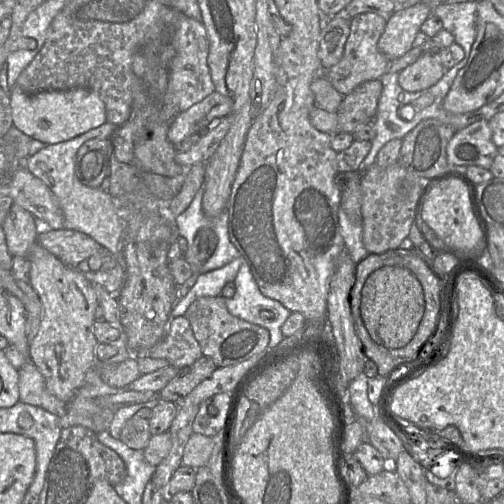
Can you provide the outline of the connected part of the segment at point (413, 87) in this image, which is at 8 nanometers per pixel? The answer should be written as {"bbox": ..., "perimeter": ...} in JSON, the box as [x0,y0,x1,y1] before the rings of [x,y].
{"bbox":[398,55,446,91],"perimeter":[[[424,55],[400,71],[398,81],[405,91],[426,91],[443,77],[446,70],[437,55]]]}

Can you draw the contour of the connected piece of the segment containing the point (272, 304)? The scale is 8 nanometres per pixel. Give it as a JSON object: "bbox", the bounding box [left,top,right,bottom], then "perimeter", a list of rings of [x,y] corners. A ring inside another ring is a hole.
{"bbox":[223,261,291,350],"perimeter":[[[246,261],[240,266],[234,285],[234,296],[223,297],[227,310],[233,316],[266,328],[270,333],[268,350],[273,350],[284,339],[281,327],[291,311],[280,302],[261,293]],[[263,310],[271,311],[274,318],[263,318],[261,316]]]}

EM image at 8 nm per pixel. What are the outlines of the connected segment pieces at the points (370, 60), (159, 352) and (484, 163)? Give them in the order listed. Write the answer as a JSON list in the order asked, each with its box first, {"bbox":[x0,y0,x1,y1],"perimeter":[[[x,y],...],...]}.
[{"bbox":[325,13,391,96],"perimeter":[[[363,13],[351,19],[350,34],[342,58],[338,63],[325,70],[325,76],[343,96],[348,95],[364,82],[380,80],[388,72],[391,60],[378,50],[378,41],[386,24],[387,19],[375,13]]]},{"bbox":[147,316,203,369],"perimeter":[[[186,316],[170,318],[166,334],[147,353],[152,358],[162,358],[180,369],[193,364],[203,354]]]},{"bbox":[447,120,498,170],"perimeter":[[[478,120],[456,131],[447,145],[450,167],[479,166],[490,170],[498,147],[492,140],[489,122]]]}]

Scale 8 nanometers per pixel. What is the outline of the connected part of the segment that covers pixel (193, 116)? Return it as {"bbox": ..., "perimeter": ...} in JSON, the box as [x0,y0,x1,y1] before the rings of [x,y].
{"bbox":[167,91,231,146],"perimeter":[[[214,91],[189,109],[180,112],[169,124],[167,137],[173,145],[178,146],[215,120],[228,116],[231,109],[231,99]]]}

